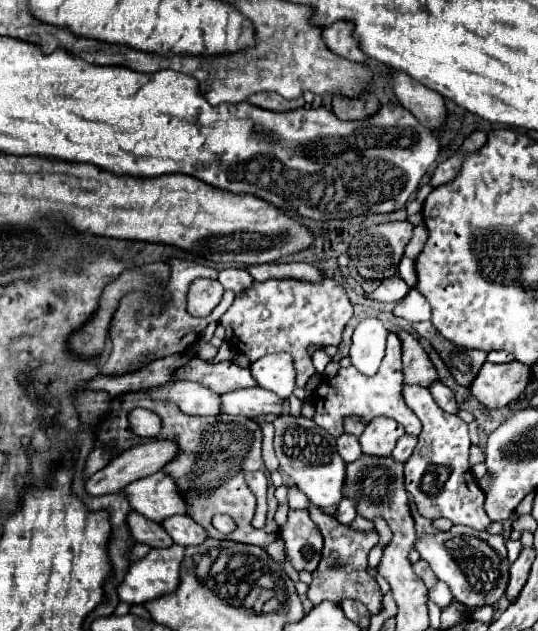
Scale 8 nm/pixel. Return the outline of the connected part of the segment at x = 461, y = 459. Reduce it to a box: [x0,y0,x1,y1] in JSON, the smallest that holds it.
[403,384,491,530]

